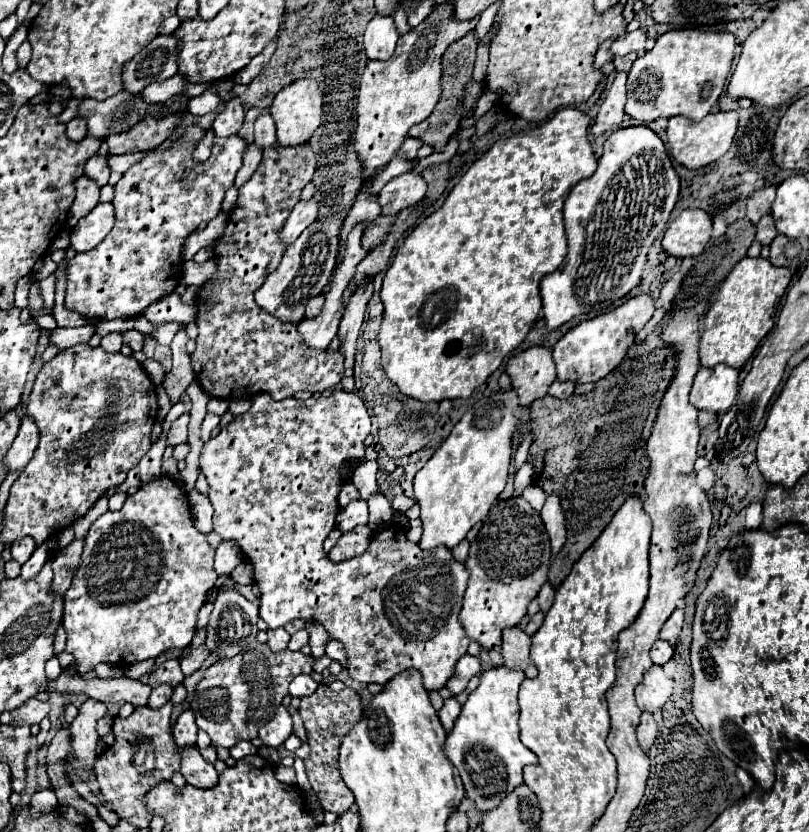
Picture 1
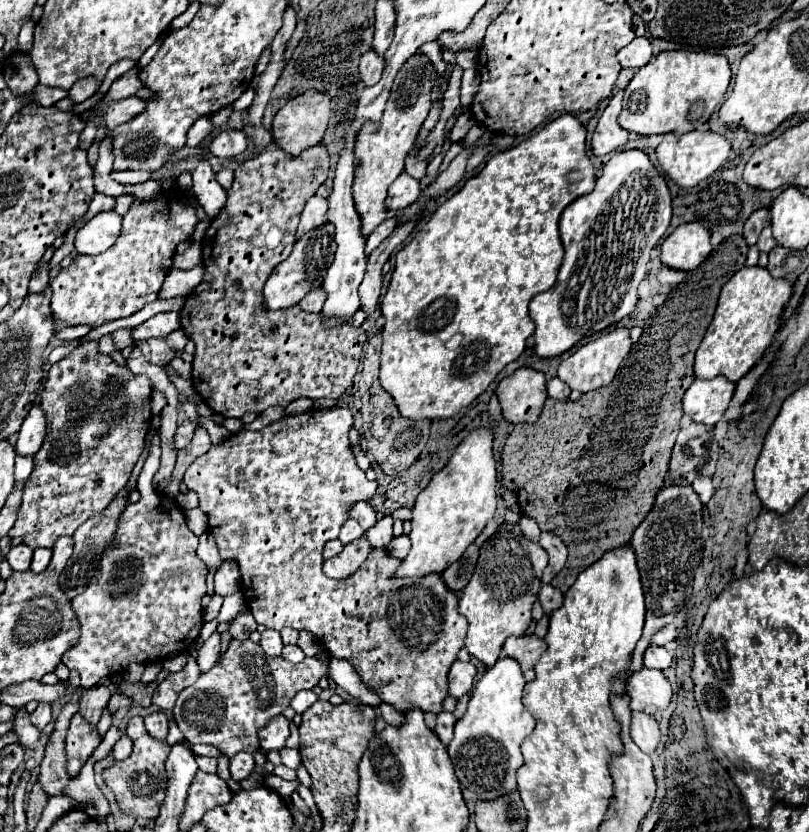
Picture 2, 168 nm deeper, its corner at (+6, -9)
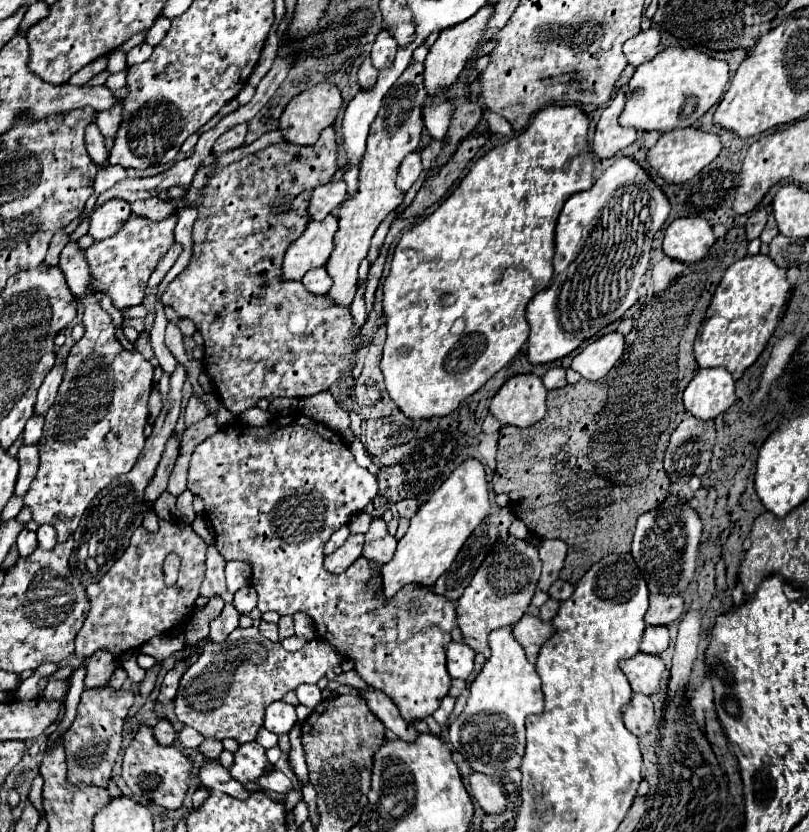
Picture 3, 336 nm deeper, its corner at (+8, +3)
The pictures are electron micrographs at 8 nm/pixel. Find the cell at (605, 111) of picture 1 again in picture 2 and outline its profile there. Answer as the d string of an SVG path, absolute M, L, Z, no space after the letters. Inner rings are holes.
M617 91L611 97L609 105L605 107L605 111L597 123L597 129L591 139L593 155L611 153L617 147L621 147L623 143L627 143L627 131L623 127L619 127L619 123L617 123L617 117L621 113L621 97L623 97L623 91Z

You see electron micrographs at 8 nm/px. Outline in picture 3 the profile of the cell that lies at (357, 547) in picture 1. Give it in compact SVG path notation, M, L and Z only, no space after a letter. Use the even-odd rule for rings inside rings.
M351 533L335 553L325 557L325 569L333 575L339 575L347 571L347 567L361 557L361 551L363 551L363 535Z

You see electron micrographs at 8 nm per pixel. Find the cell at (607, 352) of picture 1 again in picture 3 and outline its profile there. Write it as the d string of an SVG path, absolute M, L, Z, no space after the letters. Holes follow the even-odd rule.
M607 333L603 337L599 337L597 341L593 341L591 345L587 345L571 363L571 369L581 373L581 377L589 379L589 381L597 381L601 377L605 377L611 367L619 361L619 357L623 355L623 345L625 339L621 333Z

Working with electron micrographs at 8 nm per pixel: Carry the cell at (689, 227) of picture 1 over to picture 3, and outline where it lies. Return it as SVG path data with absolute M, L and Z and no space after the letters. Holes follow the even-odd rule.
M701 217L675 219L663 239L663 253L681 263L695 263L707 255L715 243L711 225Z

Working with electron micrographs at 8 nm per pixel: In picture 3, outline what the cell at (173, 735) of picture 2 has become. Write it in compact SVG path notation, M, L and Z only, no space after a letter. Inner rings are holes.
M185 727L181 733L179 733L179 743L183 745L183 747L199 747L201 743L203 743L203 735L199 733L199 731L195 731L195 729L191 729L191 727Z

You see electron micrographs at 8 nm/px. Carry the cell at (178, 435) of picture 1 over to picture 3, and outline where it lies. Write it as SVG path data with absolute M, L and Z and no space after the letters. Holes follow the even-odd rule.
M193 395L193 397L189 399L189 403L187 403L187 409L185 409L185 425L189 427L189 425L205 419L207 415L209 415L207 405L205 405L197 395Z

